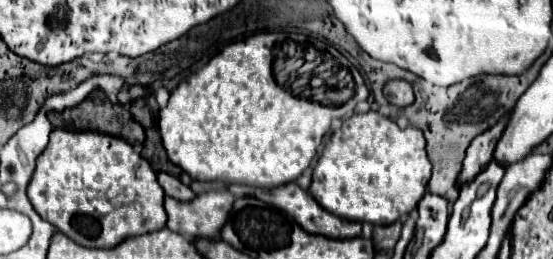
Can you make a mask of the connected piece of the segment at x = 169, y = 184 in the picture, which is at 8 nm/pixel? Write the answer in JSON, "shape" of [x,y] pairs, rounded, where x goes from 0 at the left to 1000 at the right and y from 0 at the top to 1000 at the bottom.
{"shape":[[[288,668],[288,714],[295,722],[298,753],[313,761],[313,768],[324,768],[324,776],[345,776],[345,761],[353,753],[335,707],[327,707],[320,683],[309,683],[302,668]]]}

